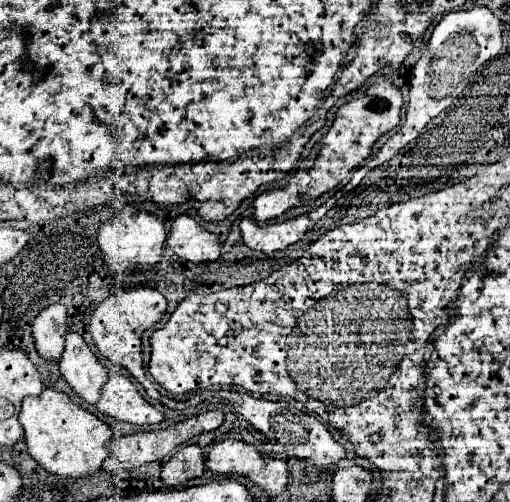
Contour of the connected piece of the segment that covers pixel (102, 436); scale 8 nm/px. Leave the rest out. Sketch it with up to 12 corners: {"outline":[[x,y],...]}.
{"outline":[[45,389],[19,413],[29,455],[83,477],[111,455],[111,429]]}

